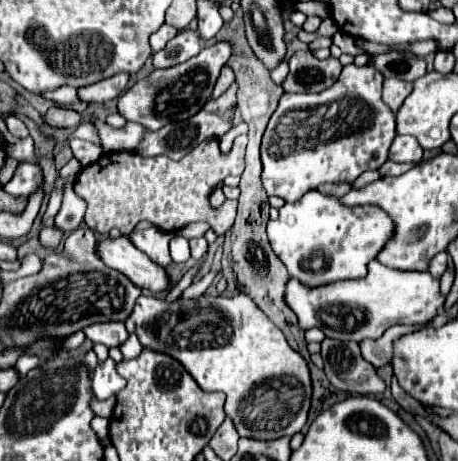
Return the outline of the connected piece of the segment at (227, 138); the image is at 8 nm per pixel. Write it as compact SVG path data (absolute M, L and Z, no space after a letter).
M242 121L240 125L236 125L236 127L232 127L228 133L224 133L218 141L220 141L220 151L222 153L228 153L230 149L232 149L232 143L234 143L234 139L238 137L238 135L242 135L242 133L246 133L248 131L248 125Z

